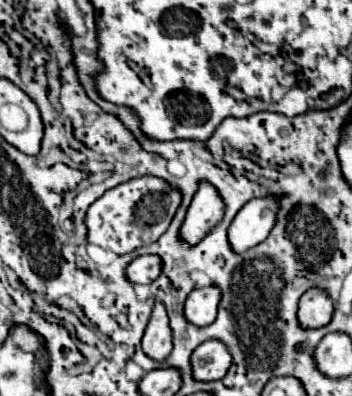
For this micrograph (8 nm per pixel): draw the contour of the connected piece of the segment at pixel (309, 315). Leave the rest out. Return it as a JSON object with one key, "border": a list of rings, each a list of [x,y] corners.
{"border":[[[308,289],[300,297],[300,307],[298,307],[298,319],[300,325],[306,329],[314,327],[324,327],[330,323],[334,313],[334,301],[326,297],[324,289]]]}

